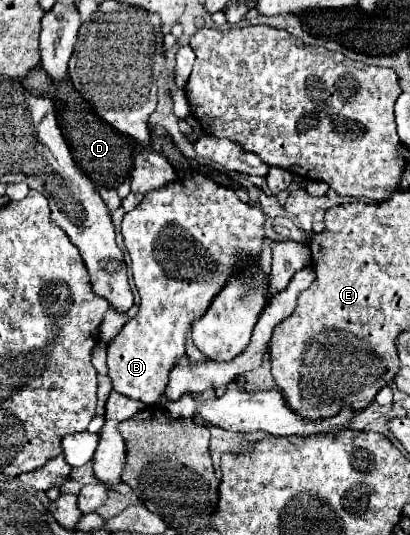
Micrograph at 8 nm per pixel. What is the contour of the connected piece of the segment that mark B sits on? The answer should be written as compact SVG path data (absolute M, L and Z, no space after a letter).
M204 175L184 177L158 191L152 191L132 211L144 211L144 231L132 231L130 247L132 275L140 293L140 309L136 317L130 319L108 343L108 377L112 379L114 391L144 405L154 405L164 395L170 369L184 355L186 329L194 319L206 313L208 305L236 267L232 263L232 255L260 255L266 215L258 207L242 203L232 189L226 189Z

